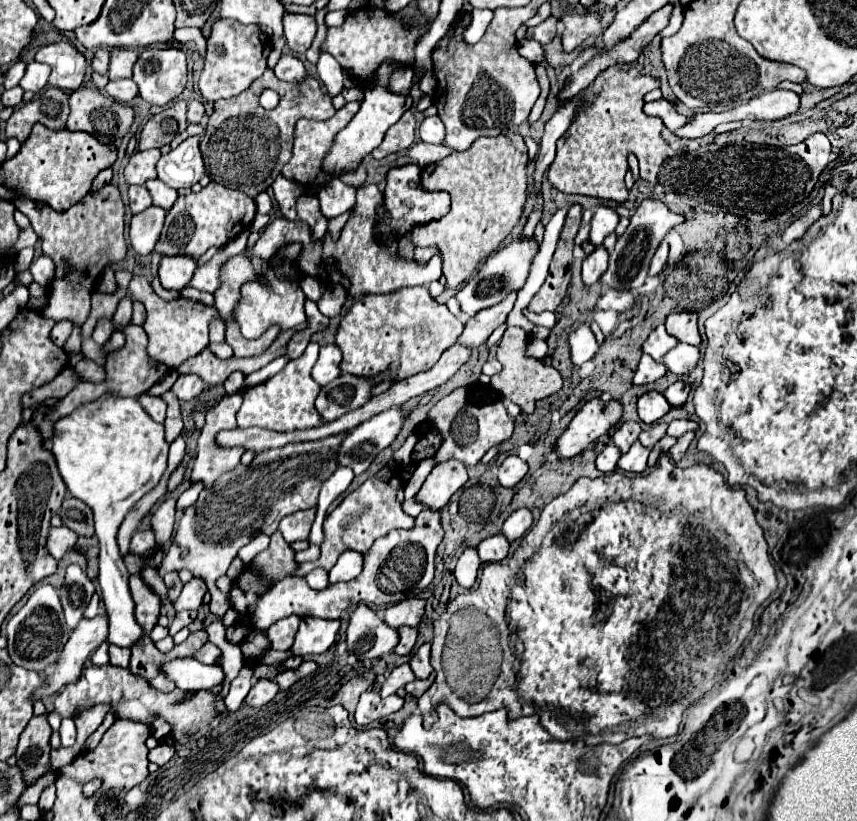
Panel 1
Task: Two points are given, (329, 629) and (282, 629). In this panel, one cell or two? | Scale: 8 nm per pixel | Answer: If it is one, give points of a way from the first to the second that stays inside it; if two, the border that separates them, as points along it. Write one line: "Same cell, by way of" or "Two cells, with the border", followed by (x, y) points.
Two cells, with the border (290, 650), (291, 646), (294, 644), (295, 636), (298, 632), (300, 621), (302, 619)

